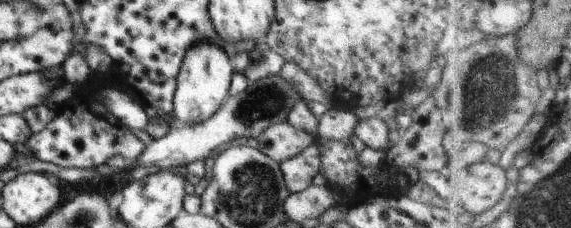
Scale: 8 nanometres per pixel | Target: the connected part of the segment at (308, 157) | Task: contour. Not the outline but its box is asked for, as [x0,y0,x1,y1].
[280,143,319,193]

